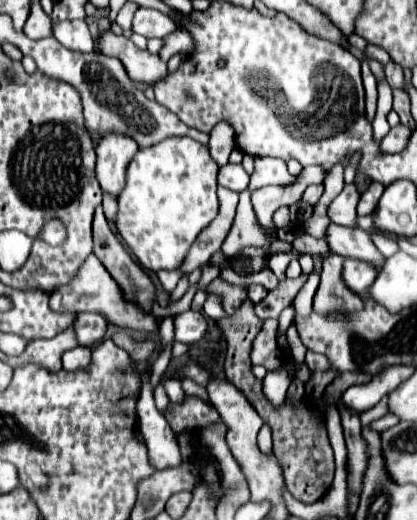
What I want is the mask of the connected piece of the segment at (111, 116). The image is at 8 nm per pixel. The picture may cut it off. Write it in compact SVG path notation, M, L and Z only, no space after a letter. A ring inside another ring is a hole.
M54 36L42 38L42 40L24 38L22 44L18 44L18 46L24 56L32 56L36 60L40 72L44 72L50 78L72 84L80 92L86 128L90 134L102 136L104 132L122 132L122 134L132 136L140 146L158 144L166 136L190 136L202 144L208 144L210 134L184 126L176 118L176 114L172 114L158 102L148 100L144 96L144 92L136 90L118 58L110 58L100 52L82 54L82 52L68 50Z

